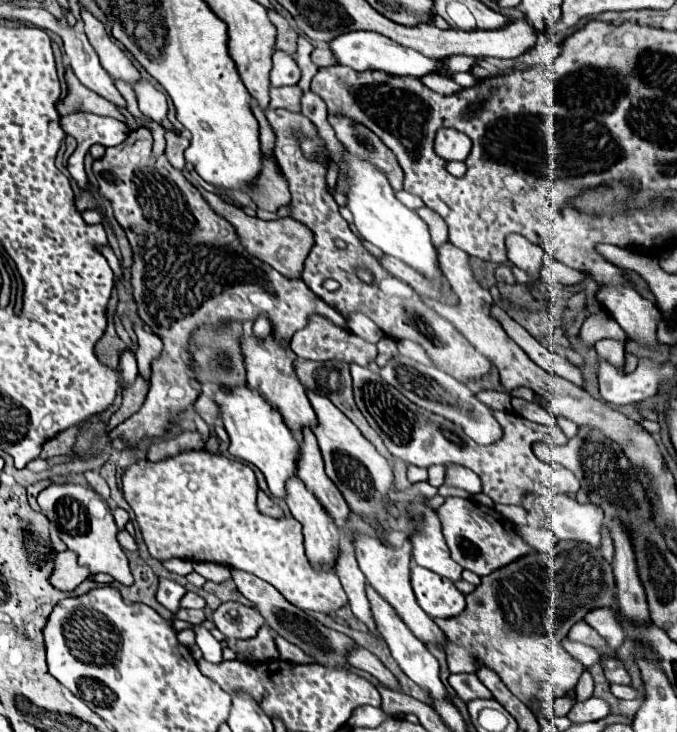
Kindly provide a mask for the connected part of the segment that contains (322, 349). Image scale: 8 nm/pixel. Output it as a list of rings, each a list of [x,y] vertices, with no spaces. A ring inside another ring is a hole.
[[[314,315],[308,319],[308,325],[302,327],[298,333],[294,333],[292,341],[292,351],[302,357],[302,359],[312,359],[312,361],[328,361],[328,359],[340,359],[346,363],[358,363],[362,367],[366,367],[368,363],[372,363],[376,359],[376,345],[360,339],[358,335],[354,335],[352,331],[346,331],[338,325],[334,325],[330,319]]]

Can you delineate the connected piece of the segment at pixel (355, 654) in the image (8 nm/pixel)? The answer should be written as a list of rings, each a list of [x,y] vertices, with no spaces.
[[[354,647],[354,649],[348,649],[346,653],[346,663],[350,667],[356,667],[356,669],[362,669],[370,675],[374,675],[380,683],[384,683],[388,689],[398,689],[398,681],[396,677],[378,661],[376,655],[372,655],[370,651],[366,651],[364,647]]]

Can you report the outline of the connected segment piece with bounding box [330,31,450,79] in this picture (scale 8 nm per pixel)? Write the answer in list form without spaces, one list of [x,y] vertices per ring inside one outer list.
[[[354,31],[354,33],[344,33],[342,37],[334,39],[330,43],[332,53],[336,55],[340,65],[348,65],[356,71],[384,71],[390,75],[410,75],[416,79],[422,79],[424,75],[442,75],[442,77],[450,77],[450,73],[444,67],[444,61],[440,59],[430,59],[422,53],[418,53],[416,49],[408,49],[402,47],[398,43],[394,43],[388,37],[382,37],[380,33],[370,33],[370,31]]]

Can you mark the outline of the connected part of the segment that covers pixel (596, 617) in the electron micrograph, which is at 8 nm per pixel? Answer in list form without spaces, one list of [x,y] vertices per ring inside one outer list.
[[[592,609],[586,613],[584,623],[588,623],[592,629],[596,629],[610,645],[614,645],[614,649],[620,647],[620,623],[614,617],[612,611],[604,611],[604,609]]]

